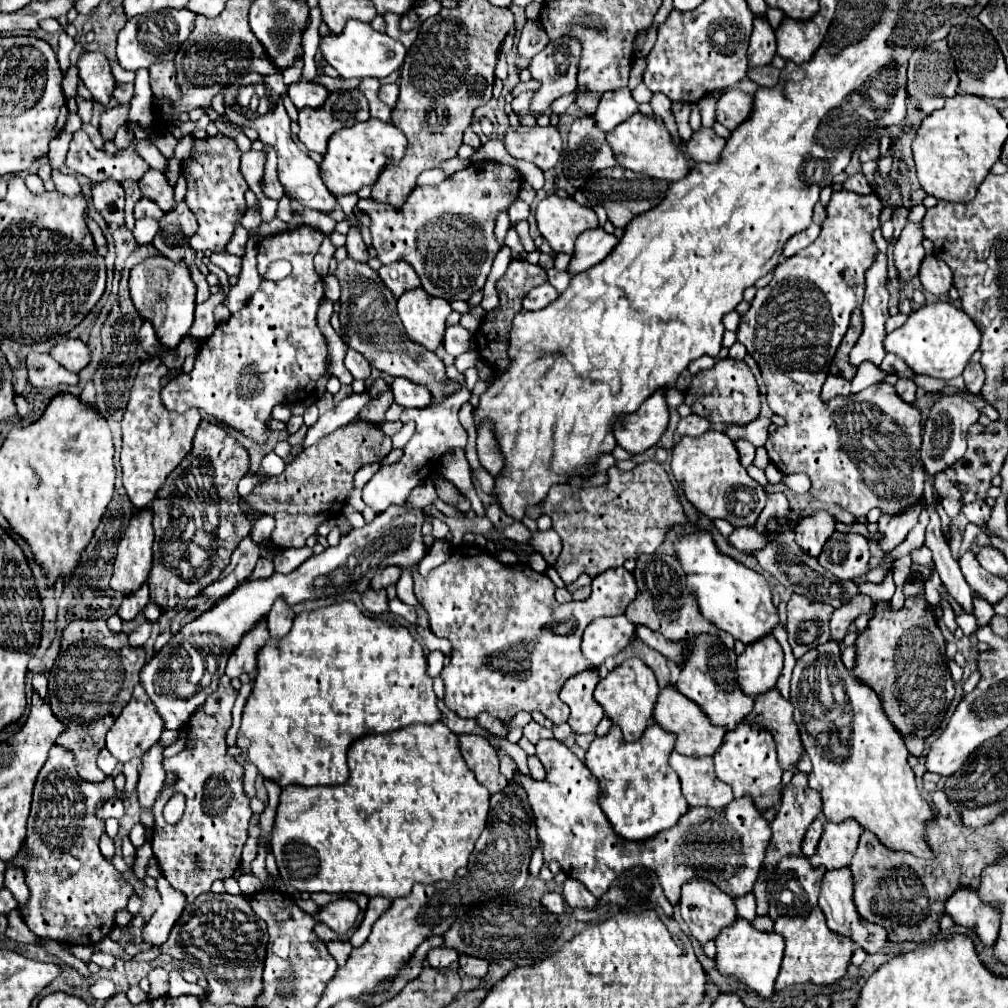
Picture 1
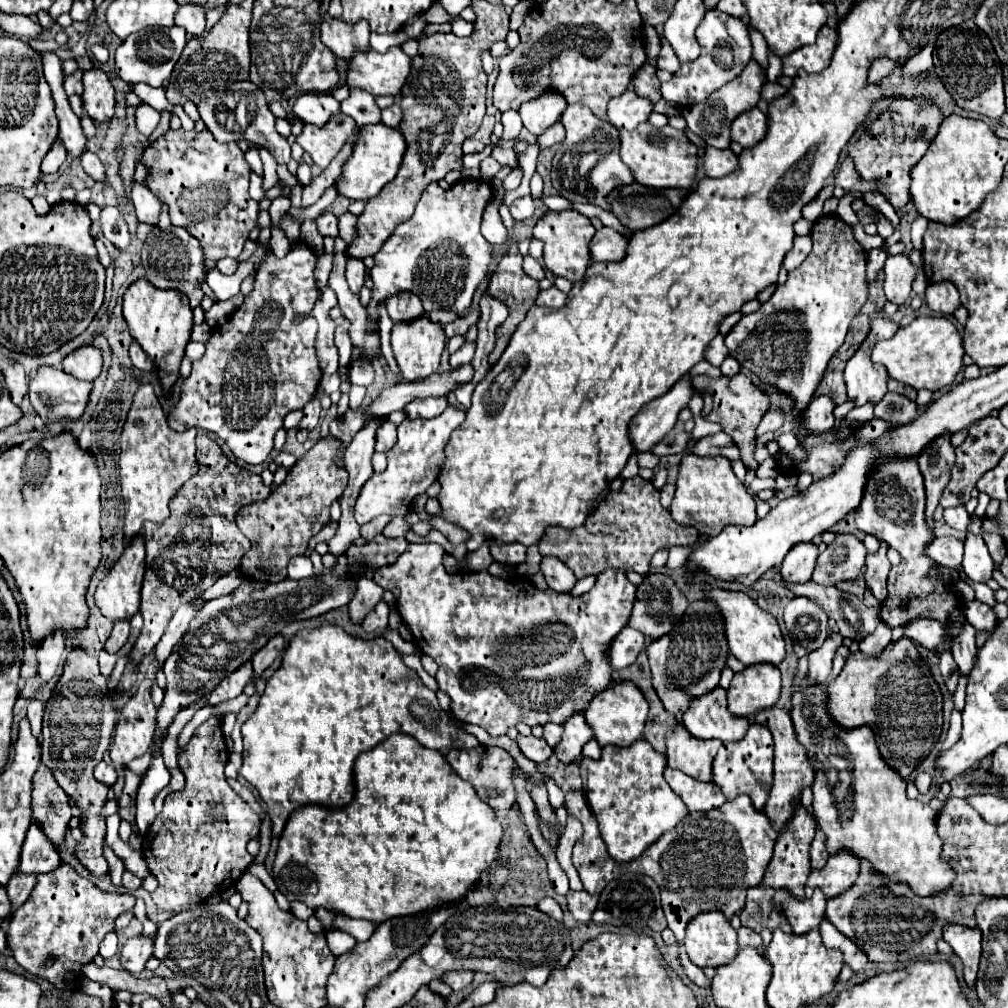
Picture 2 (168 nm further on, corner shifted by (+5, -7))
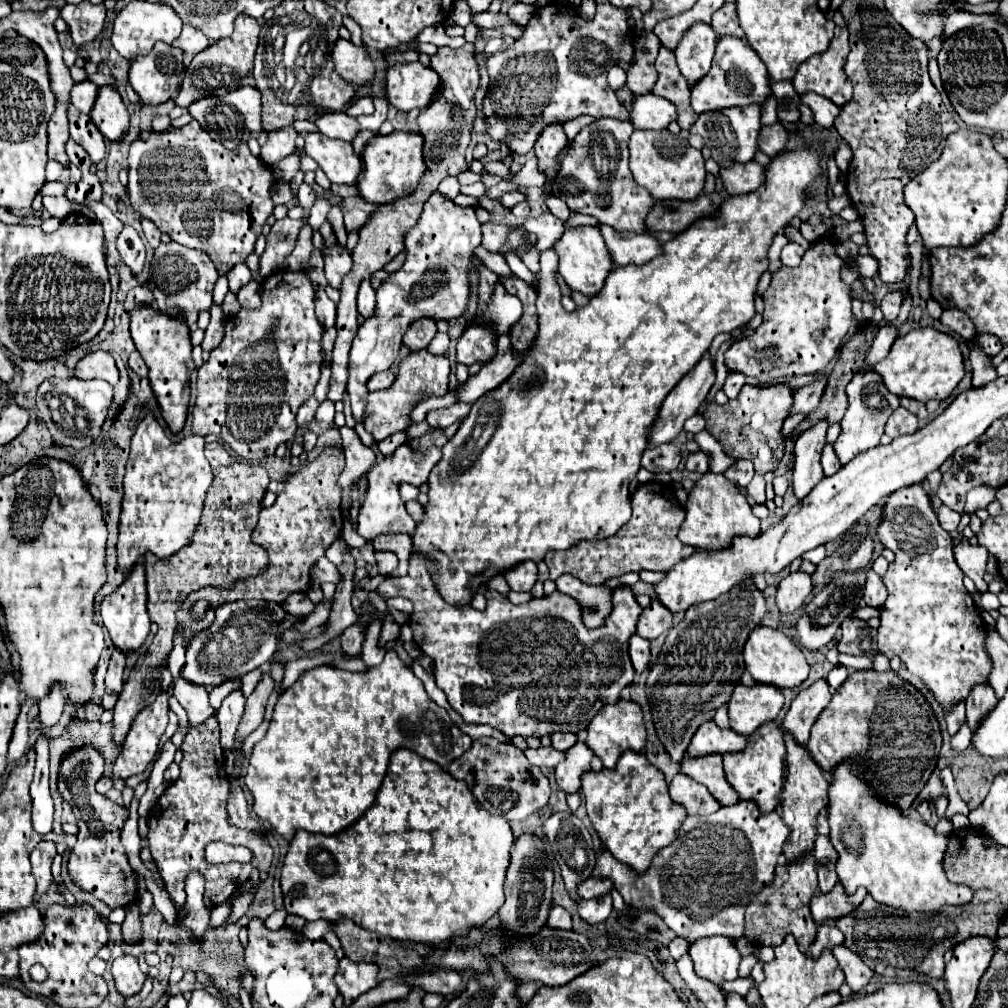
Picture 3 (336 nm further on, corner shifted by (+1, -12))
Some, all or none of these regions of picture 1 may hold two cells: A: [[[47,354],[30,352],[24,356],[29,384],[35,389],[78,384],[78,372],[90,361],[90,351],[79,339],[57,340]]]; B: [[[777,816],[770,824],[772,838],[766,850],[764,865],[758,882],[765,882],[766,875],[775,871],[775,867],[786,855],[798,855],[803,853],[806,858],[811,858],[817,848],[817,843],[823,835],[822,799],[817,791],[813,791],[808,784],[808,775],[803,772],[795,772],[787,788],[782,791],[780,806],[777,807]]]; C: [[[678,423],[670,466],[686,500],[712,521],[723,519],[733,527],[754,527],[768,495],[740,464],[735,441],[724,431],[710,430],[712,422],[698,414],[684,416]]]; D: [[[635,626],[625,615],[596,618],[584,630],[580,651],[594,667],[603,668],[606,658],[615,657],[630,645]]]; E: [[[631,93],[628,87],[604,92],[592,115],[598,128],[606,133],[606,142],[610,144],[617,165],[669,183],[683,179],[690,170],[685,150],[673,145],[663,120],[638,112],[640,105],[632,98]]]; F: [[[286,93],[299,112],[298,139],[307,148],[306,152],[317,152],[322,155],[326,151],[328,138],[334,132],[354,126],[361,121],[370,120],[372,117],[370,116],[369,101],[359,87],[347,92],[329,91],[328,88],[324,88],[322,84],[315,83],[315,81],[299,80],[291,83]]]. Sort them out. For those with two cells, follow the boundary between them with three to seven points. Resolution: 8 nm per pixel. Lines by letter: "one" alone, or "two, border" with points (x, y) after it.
A: two, border (48, 354), (67, 370), (77, 373)
B: two, border (820, 816), (809, 825), (802, 837), (802, 852)
C: two, border (709, 430), (707, 429), (700, 435), (685, 435), (677, 438)
D: one
E: two, border (637, 111), (621, 121), (606, 133)
F: two, border (330, 91), (321, 106), (306, 106), (298, 110)

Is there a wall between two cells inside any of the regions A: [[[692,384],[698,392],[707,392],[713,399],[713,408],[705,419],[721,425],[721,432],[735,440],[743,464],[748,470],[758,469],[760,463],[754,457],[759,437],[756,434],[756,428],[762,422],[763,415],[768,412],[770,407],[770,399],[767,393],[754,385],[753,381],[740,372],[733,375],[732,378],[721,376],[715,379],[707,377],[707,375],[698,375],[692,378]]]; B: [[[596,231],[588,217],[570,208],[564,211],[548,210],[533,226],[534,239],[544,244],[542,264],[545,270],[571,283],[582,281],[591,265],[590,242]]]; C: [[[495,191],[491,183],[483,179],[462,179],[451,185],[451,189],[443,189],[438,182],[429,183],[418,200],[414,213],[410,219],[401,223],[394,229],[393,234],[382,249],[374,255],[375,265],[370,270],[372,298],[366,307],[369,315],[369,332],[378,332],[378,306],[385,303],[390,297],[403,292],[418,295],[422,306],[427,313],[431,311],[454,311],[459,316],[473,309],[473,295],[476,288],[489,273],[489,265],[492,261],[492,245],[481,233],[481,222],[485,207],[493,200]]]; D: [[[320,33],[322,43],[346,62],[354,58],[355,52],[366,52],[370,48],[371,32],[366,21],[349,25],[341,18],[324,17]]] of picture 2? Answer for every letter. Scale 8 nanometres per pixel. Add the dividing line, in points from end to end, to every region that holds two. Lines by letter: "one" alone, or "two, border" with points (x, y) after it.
A: one
B: one
C: one
D: one

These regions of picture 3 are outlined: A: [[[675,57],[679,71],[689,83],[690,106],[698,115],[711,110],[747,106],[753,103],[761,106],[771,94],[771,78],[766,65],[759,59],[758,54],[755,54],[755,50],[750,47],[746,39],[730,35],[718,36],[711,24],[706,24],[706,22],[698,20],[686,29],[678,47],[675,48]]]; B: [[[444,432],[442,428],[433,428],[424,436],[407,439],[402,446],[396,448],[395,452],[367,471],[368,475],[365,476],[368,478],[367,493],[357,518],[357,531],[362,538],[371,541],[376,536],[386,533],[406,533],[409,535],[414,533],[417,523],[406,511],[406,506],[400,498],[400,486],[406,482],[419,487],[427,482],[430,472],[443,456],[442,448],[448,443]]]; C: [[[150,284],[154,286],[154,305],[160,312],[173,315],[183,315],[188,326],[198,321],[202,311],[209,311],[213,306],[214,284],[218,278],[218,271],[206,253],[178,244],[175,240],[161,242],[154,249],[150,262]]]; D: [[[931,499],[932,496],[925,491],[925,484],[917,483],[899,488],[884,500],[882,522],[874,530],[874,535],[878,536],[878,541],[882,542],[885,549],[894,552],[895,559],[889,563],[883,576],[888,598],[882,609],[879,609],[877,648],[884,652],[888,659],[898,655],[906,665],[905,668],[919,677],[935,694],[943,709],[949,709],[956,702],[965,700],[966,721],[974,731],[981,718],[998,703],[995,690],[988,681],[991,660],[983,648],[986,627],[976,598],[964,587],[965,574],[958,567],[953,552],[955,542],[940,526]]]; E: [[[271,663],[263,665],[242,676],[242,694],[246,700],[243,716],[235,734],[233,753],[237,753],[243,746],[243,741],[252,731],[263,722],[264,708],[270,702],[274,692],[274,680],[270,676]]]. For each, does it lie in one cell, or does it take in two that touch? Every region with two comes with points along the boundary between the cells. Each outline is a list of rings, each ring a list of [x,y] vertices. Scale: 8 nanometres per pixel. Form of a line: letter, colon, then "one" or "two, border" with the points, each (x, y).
A: two, border (718, 36), (715, 41), (714, 53), (709, 69), (702, 77), (689, 85)
B: one
C: one
D: two, border (987, 681), (983, 680), (976, 683), (969, 690), (965, 699)
E: two, border (262, 667), (261, 676), (247, 698)

